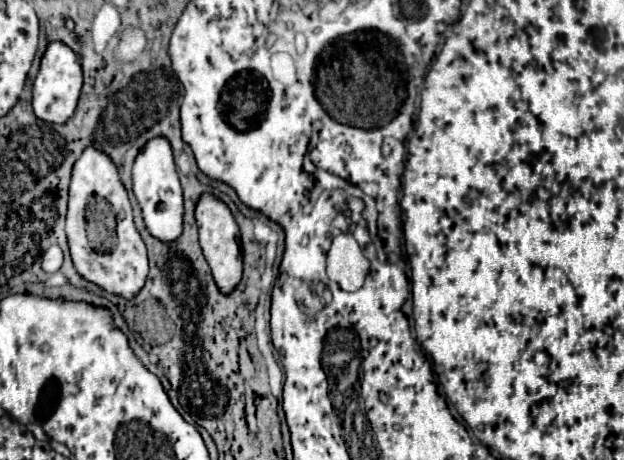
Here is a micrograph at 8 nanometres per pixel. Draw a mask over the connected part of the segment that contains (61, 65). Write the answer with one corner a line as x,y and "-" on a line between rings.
58,40
50,42
42,56
38,76
32,84
34,114
46,122
54,122
54,124
66,122
74,114
78,96
80,96
80,88
82,88
82,68
80,68
80,60
76,52
68,48
64,42
58,42

